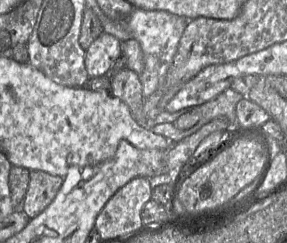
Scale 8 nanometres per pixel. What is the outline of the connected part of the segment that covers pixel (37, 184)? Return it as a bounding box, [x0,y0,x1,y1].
[22,171,63,219]

